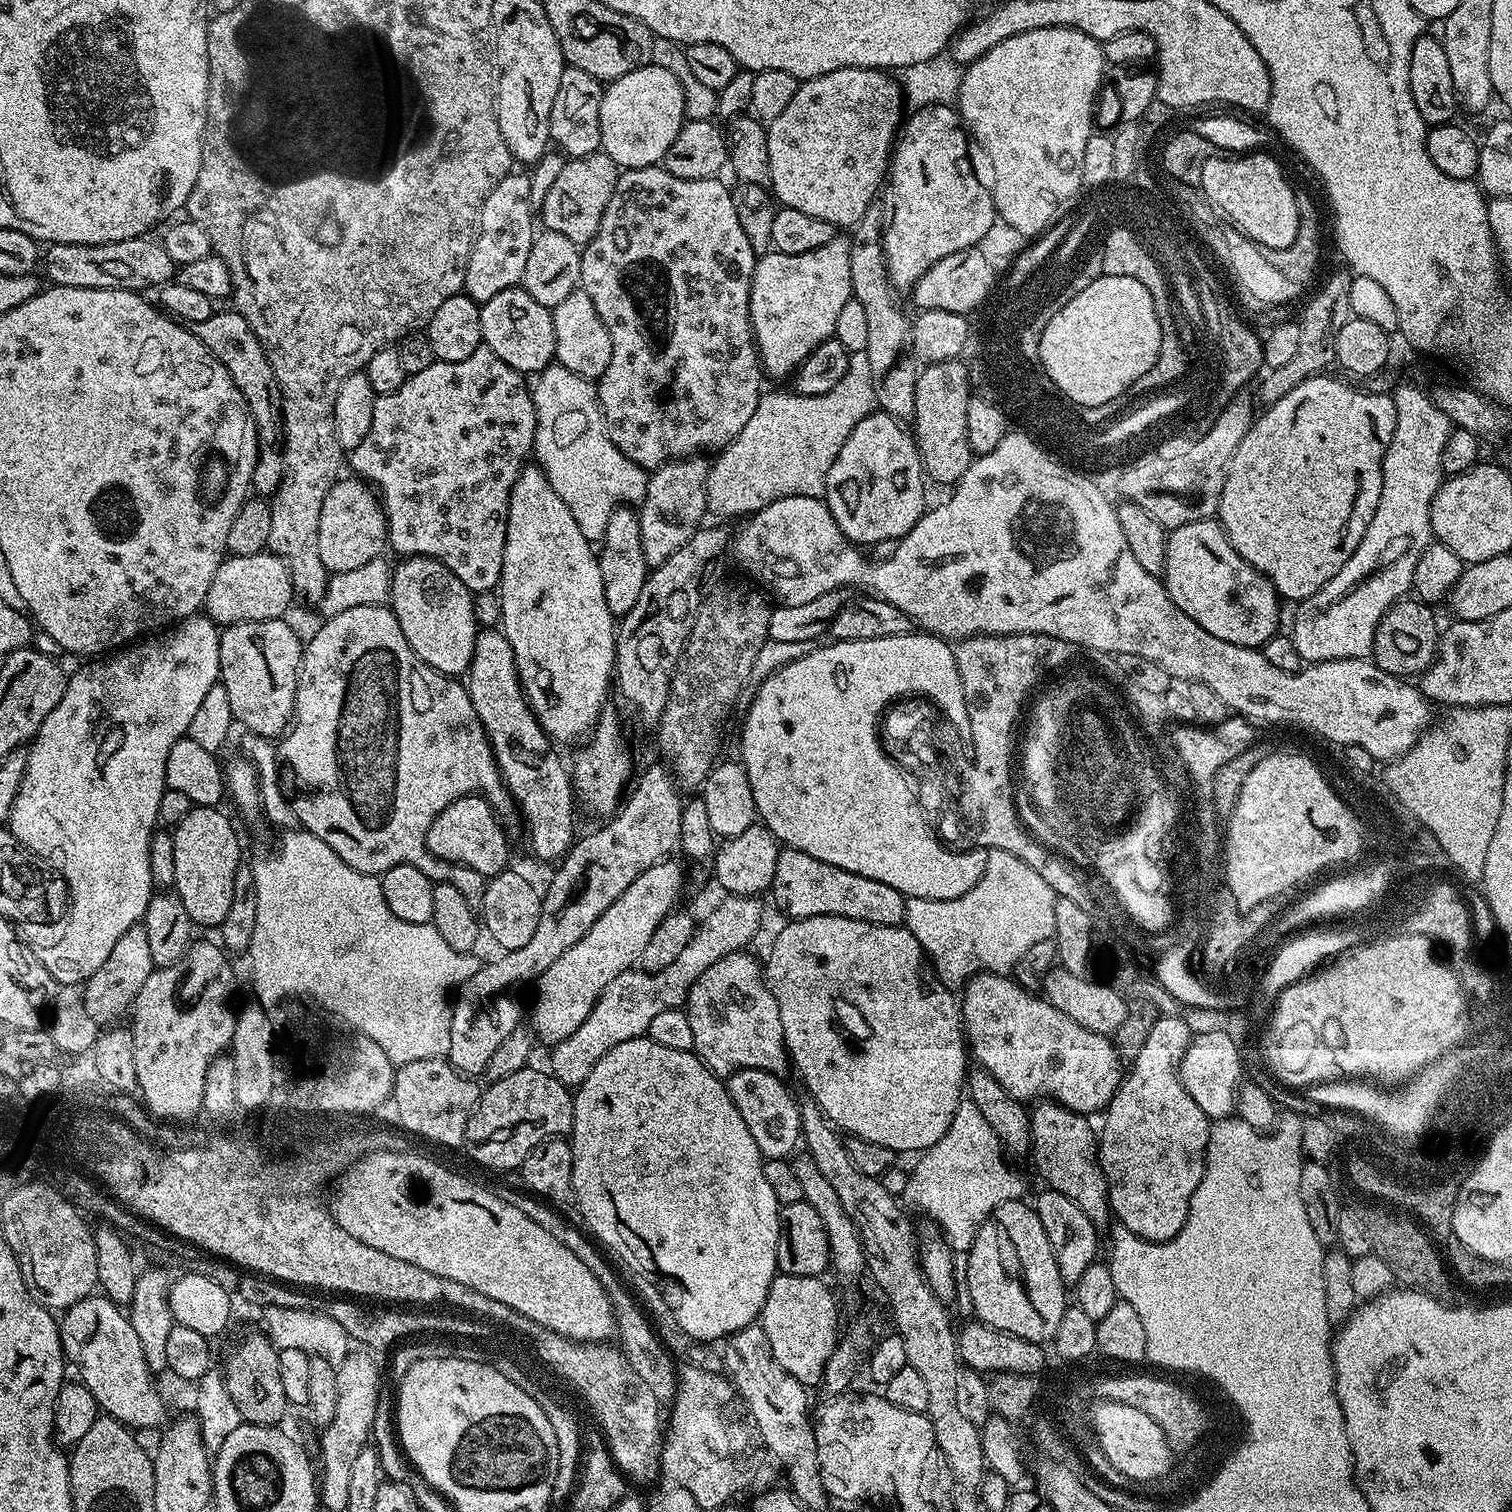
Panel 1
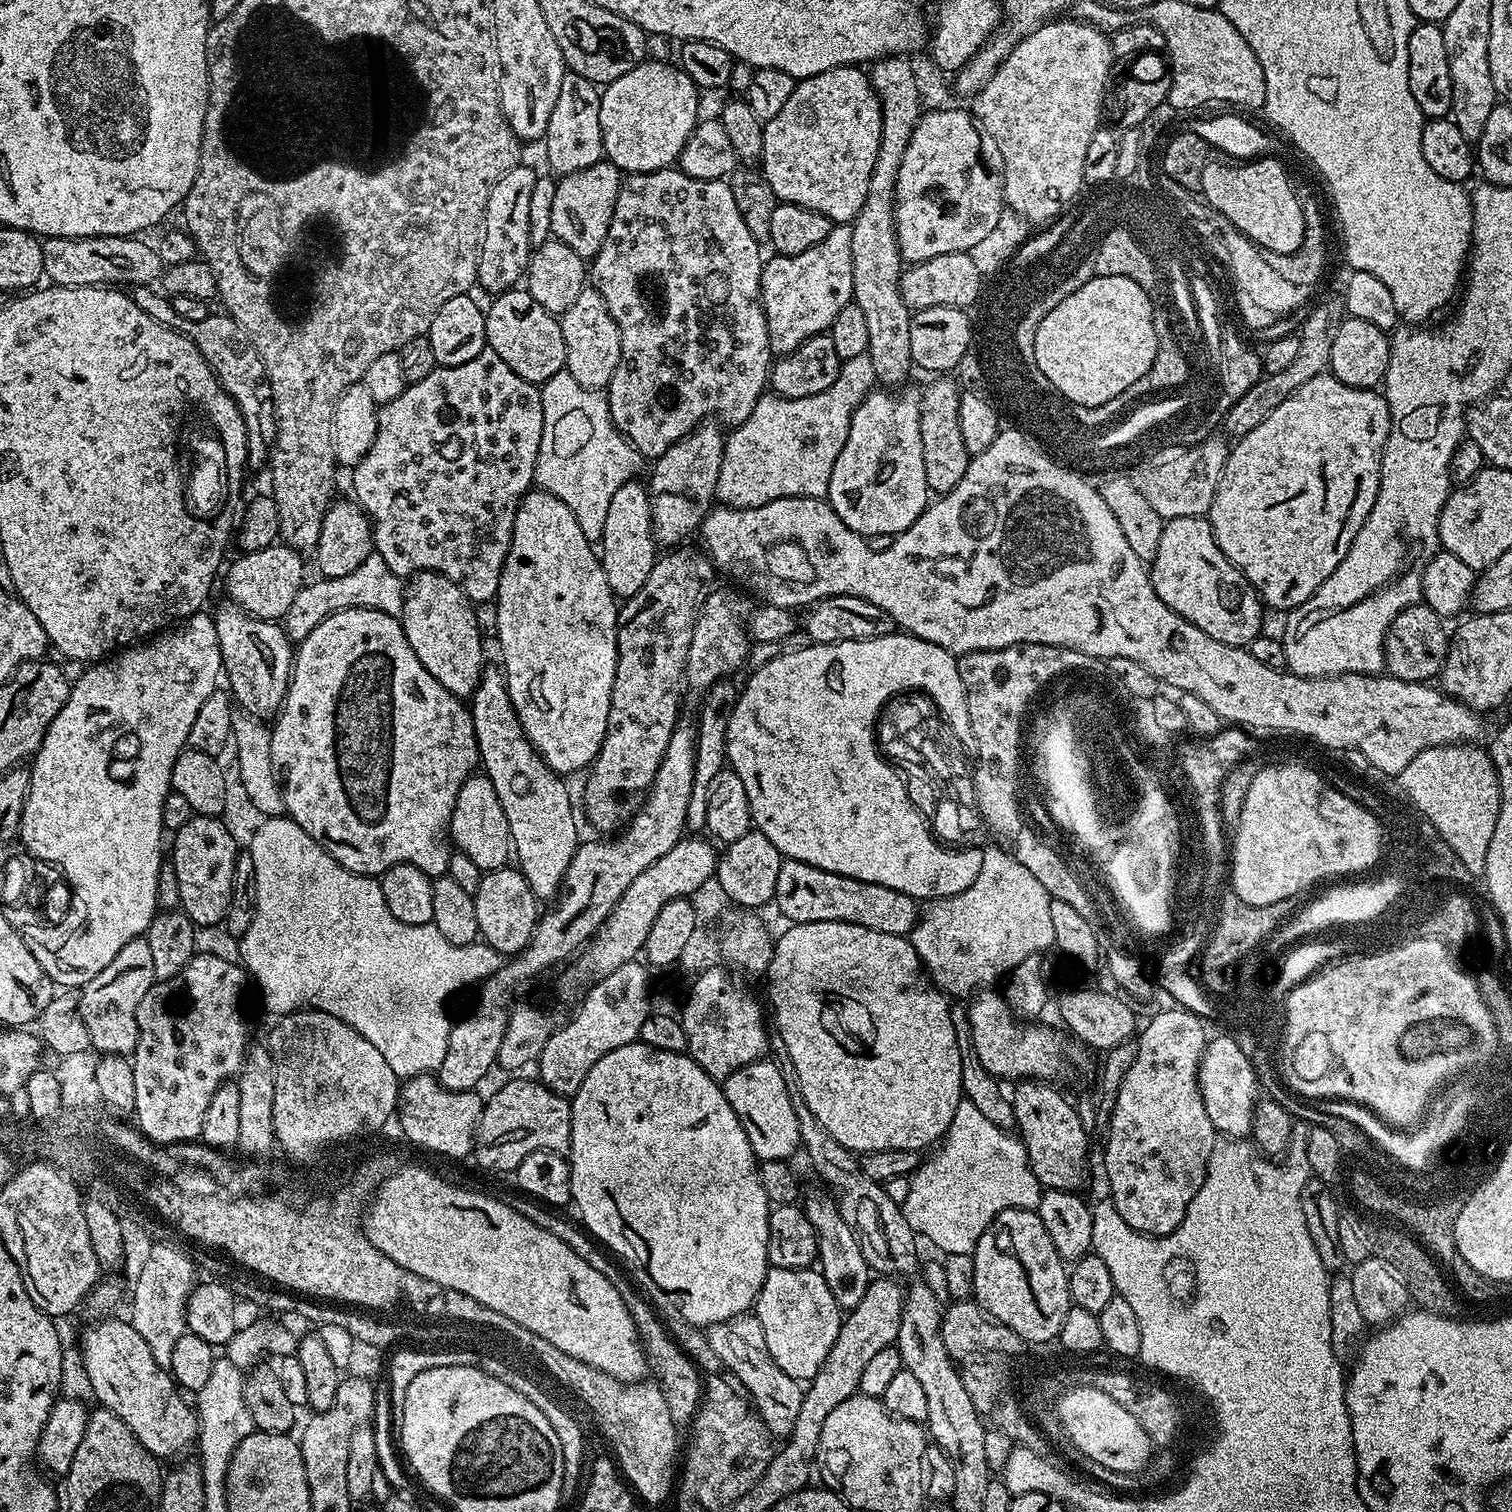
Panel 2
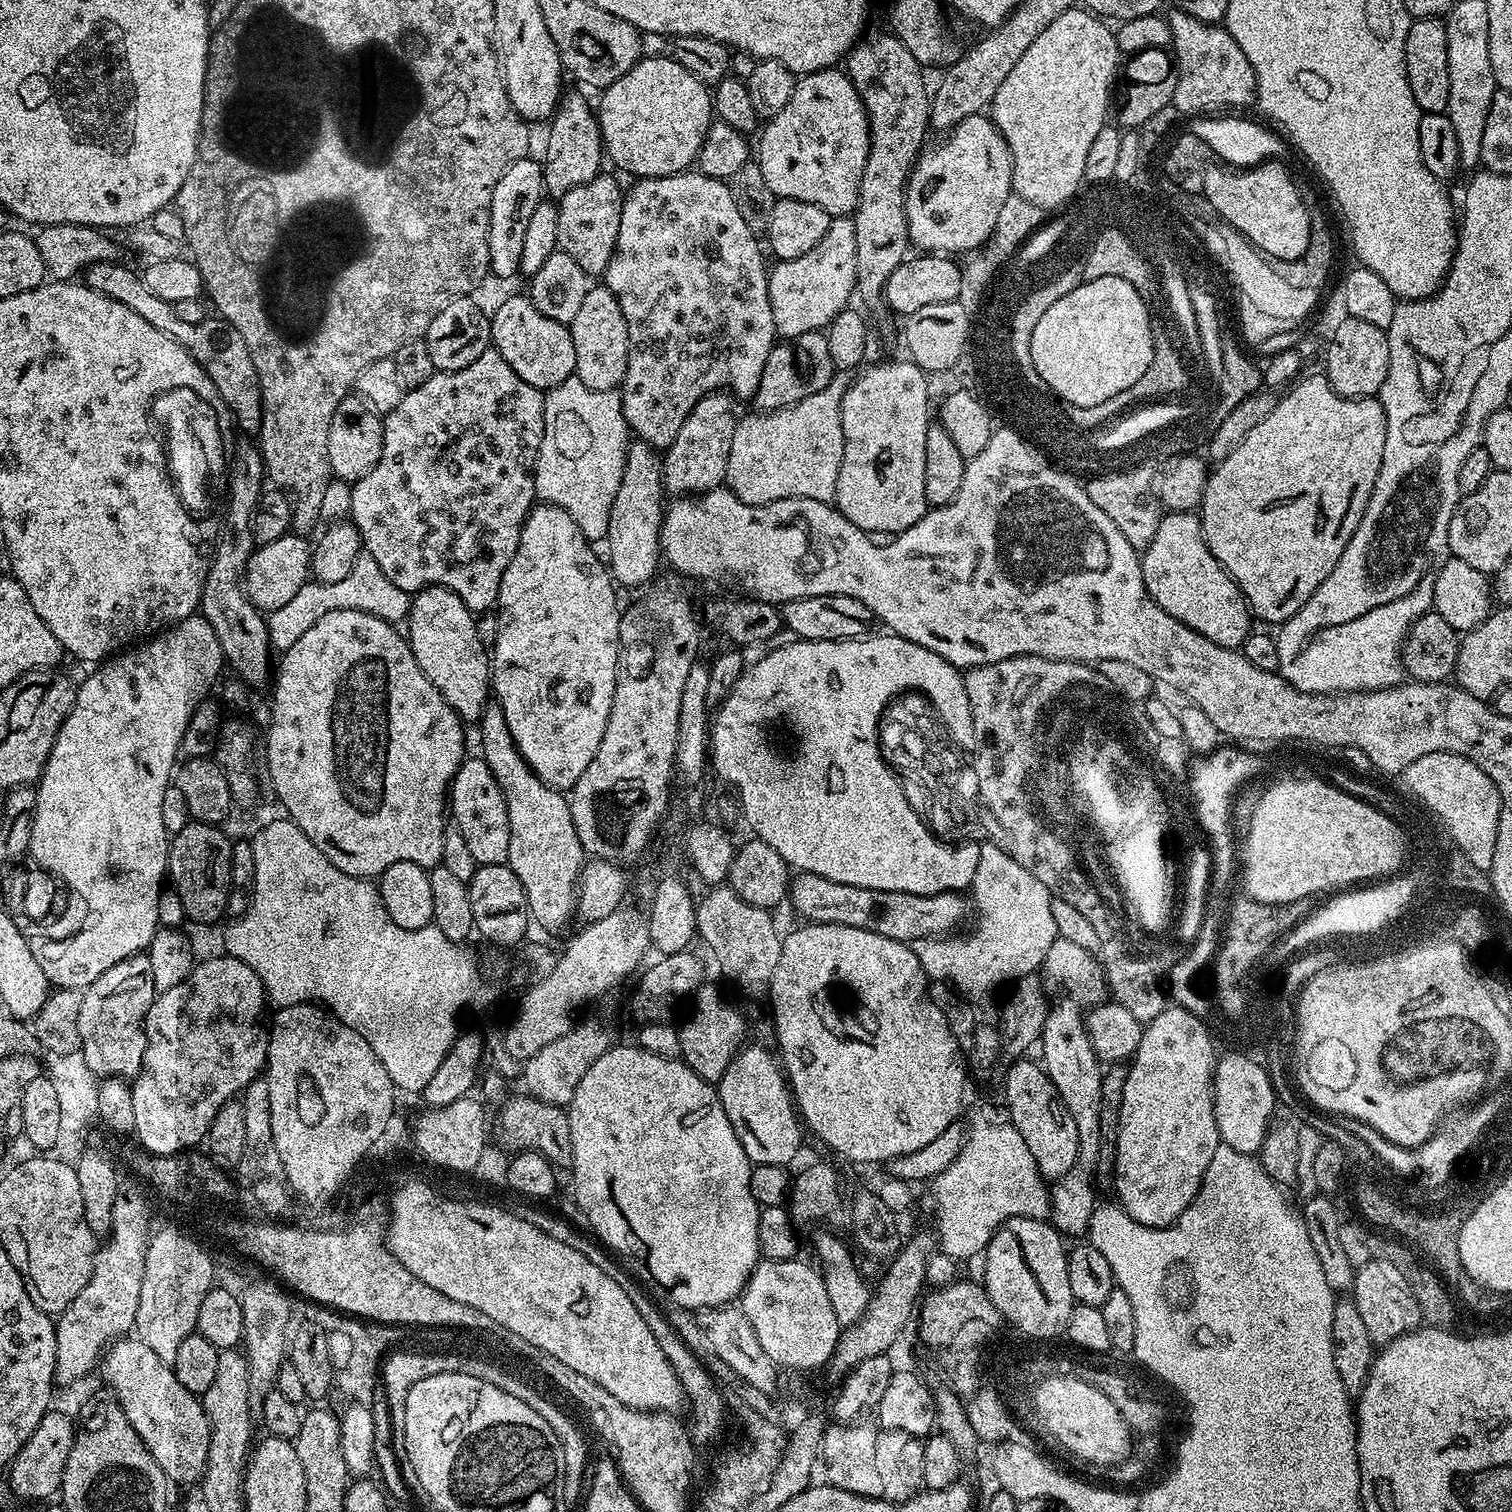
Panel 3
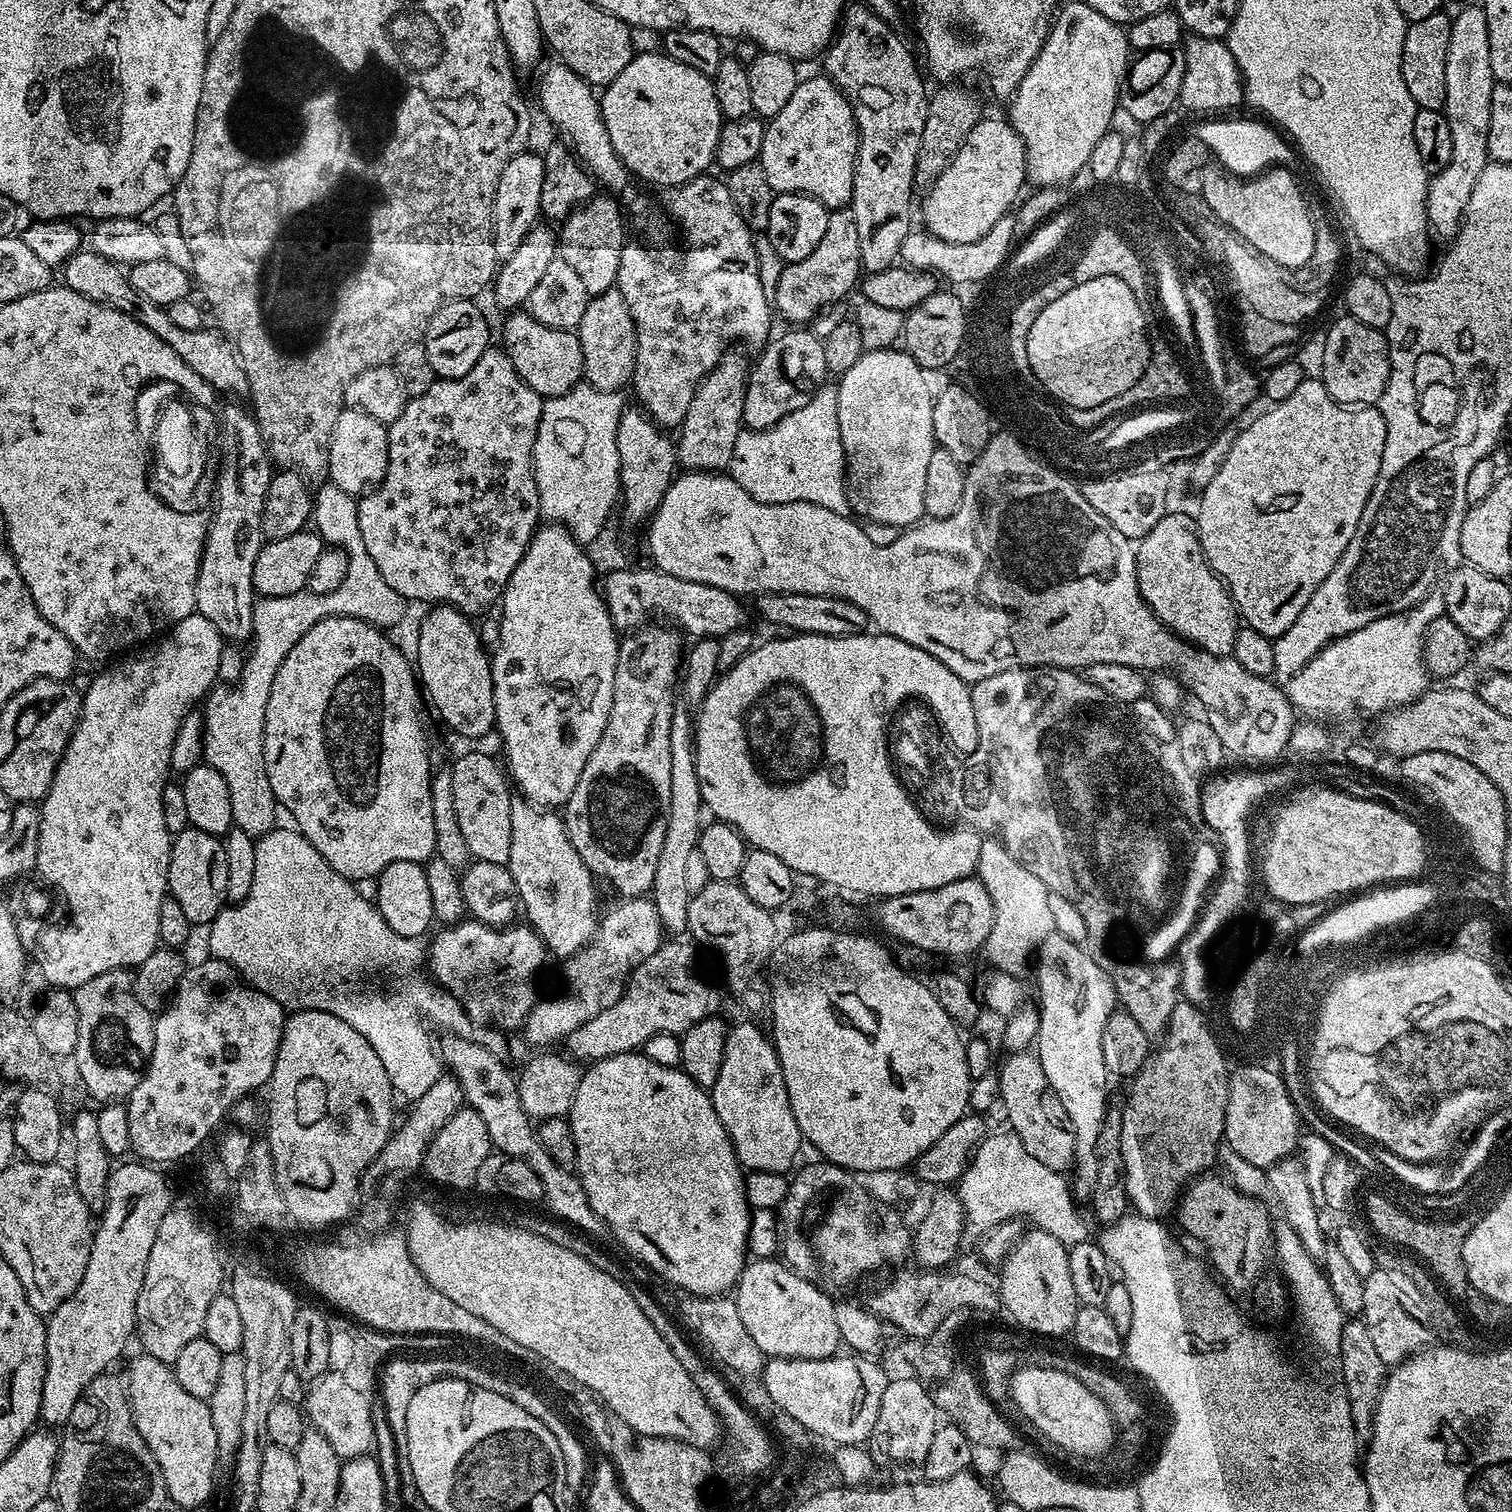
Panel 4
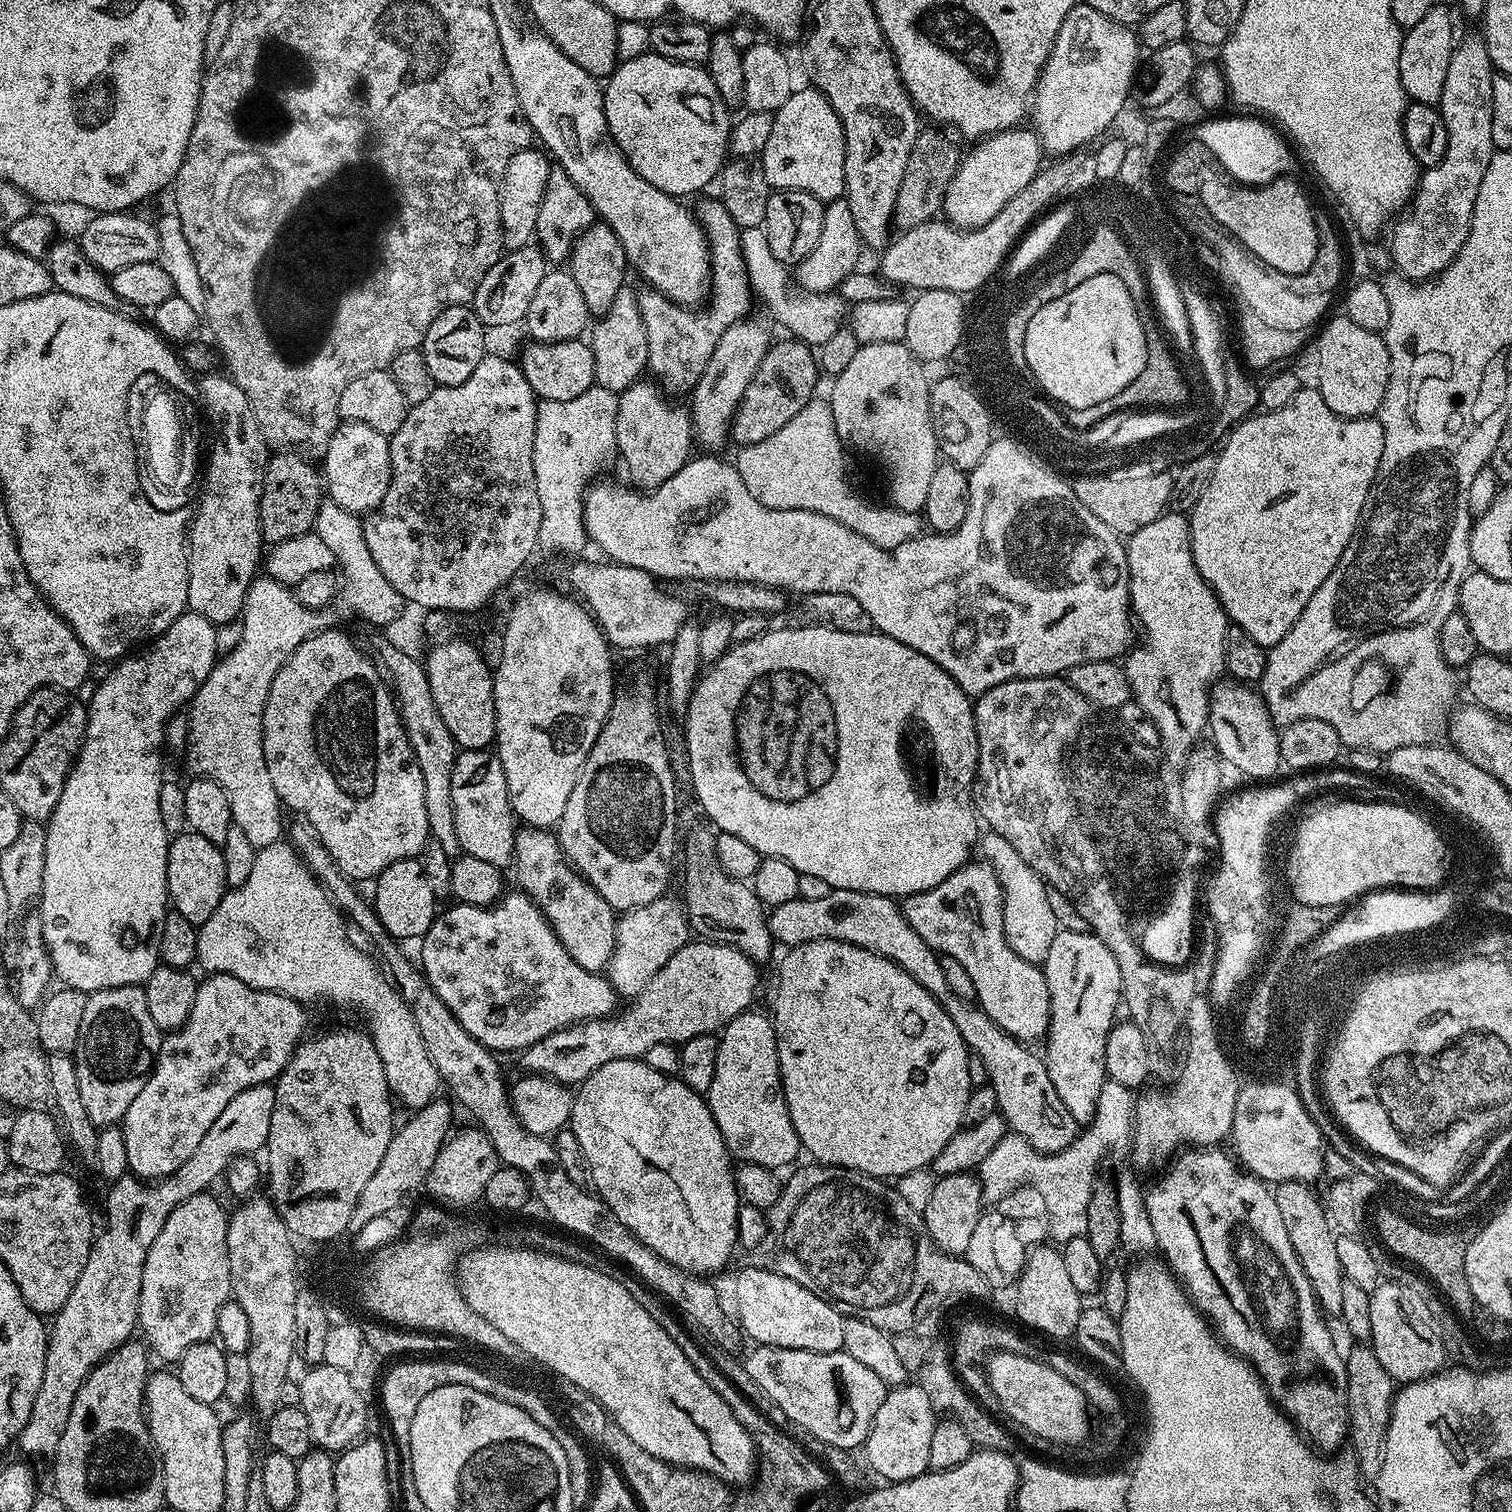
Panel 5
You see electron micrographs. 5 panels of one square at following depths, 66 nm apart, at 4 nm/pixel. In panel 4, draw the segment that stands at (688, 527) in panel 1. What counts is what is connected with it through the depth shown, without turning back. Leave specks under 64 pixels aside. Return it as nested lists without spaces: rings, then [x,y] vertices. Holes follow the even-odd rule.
[[[736,350],[725,352],[724,357],[714,366],[710,374],[706,374],[696,388],[694,398],[690,398],[690,406],[686,410],[686,418],[678,429],[678,439],[675,441],[676,458],[679,467],[693,472],[724,472],[732,463],[734,442],[738,442],[738,434],[742,431],[744,422],[744,385],[748,382],[749,365],[744,365],[742,357]]]

